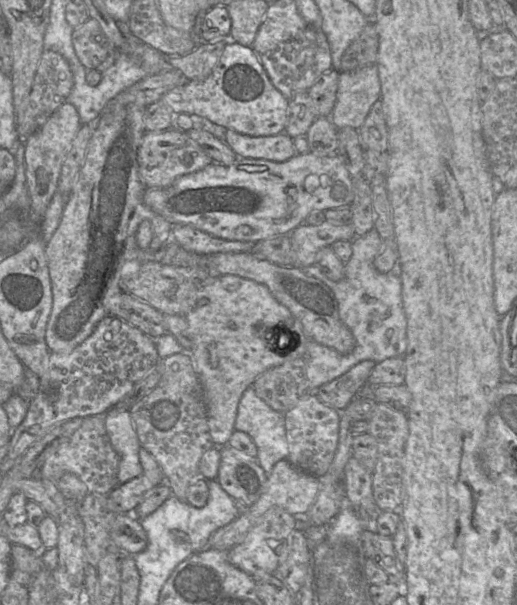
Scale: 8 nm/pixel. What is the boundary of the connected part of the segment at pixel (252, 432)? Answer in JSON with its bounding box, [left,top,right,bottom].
[235,385,289,474]

